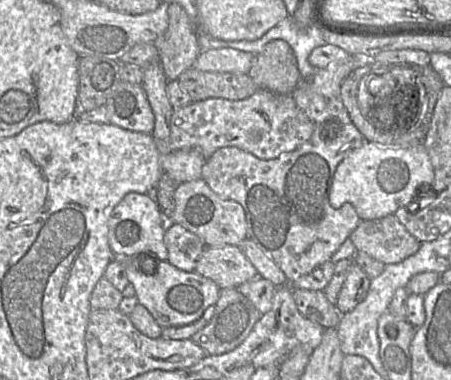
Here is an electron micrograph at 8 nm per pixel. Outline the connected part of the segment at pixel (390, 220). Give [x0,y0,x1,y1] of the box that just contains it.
[349,215,421,264]

